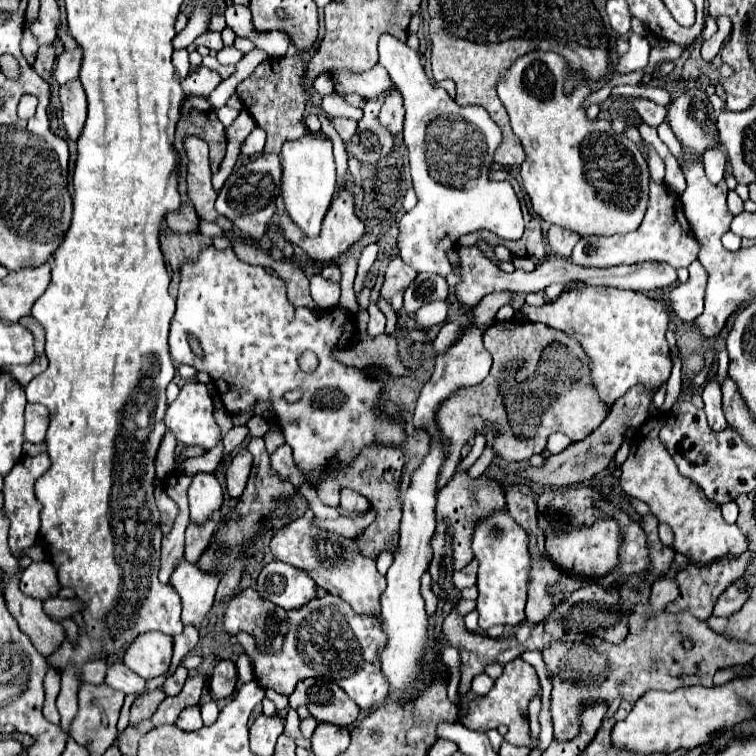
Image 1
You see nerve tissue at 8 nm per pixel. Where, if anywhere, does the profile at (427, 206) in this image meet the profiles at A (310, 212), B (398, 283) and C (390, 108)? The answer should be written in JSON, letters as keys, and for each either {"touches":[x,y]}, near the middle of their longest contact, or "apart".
{"A":"apart","B":{"touches":[407,263]},"C":{"touches":[404,107]}}

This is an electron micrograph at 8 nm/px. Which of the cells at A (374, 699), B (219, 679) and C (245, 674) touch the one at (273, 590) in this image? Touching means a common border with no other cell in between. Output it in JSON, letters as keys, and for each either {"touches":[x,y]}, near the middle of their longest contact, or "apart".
{"A":{"touches":[303,605]},"B":"apart","C":"apart"}

